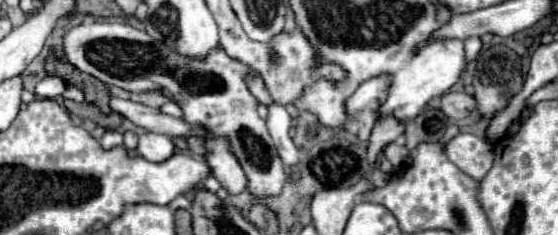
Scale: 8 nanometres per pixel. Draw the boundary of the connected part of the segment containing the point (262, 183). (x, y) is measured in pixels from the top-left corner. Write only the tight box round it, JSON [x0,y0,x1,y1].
[64,21,286,197]

